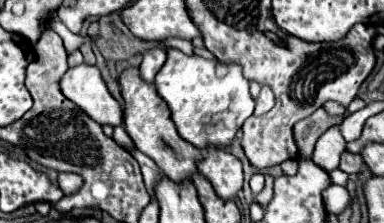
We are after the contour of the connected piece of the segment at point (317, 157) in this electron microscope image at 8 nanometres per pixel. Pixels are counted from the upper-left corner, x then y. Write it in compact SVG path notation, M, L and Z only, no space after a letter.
M334 126L334 128L330 128L326 134L322 134L320 140L316 142L316 150L314 150L314 154L312 154L312 160L314 160L320 168L324 168L326 172L330 172L330 170L338 168L340 156L342 156L342 152L344 152L344 146L346 146L346 142L344 142L338 126Z

